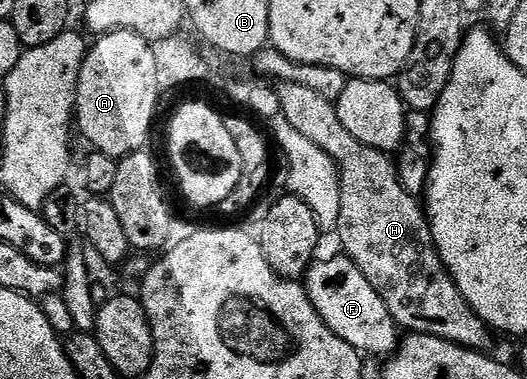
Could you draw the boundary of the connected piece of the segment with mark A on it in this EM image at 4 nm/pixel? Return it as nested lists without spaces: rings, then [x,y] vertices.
[[[116,31],[99,36],[88,48],[88,56],[80,70],[80,81],[76,86],[75,126],[88,138],[93,152],[101,151],[111,158],[121,160],[125,155],[145,150],[152,135],[152,122],[156,119],[156,106],[160,103],[162,90],[158,79],[156,47],[134,31]]]

